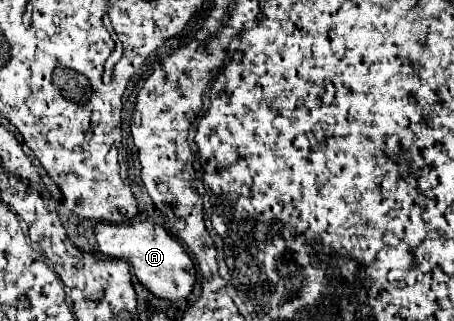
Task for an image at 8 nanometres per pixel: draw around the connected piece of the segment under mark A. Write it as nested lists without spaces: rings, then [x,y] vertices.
[[[149,221],[131,223],[131,225],[99,223],[95,227],[95,237],[101,253],[131,263],[139,283],[147,287],[155,297],[167,301],[181,301],[191,295],[195,285],[195,265],[187,255],[187,251],[181,247],[181,243],[173,239],[161,225]]]

